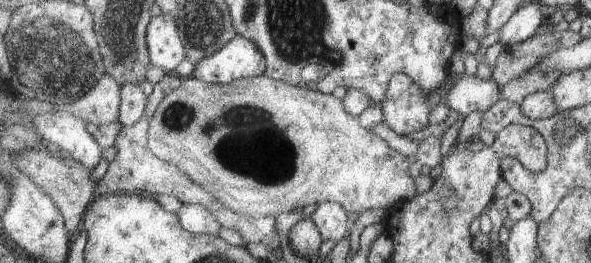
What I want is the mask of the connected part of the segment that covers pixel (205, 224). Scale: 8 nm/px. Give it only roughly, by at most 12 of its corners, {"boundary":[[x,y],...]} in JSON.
{"boundary":[[182,204],[177,215],[192,234],[217,236],[221,222],[201,204]]}

